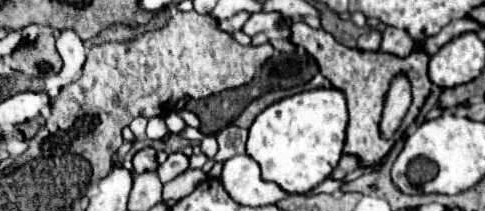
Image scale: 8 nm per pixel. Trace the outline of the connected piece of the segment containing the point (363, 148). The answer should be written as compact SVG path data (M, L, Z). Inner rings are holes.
M290 23L292 29L292 43L294 45L302 45L318 63L320 73L332 83L332 87L340 89L346 99L348 99L348 113L350 113L350 123L346 129L346 143L344 143L344 153L346 155L354 155L358 159L358 163L362 167L376 167L380 165L388 151L392 149L392 145L400 139L400 135L414 123L414 119L418 117L426 97L430 95L430 87L432 81L428 79L428 55L422 51L414 51L410 57L400 59L400 57L392 57L390 53L382 53L382 51L360 51L360 49L350 49L342 43L338 43L330 33L326 33L324 29L312 29L306 23ZM398 73L406 73L412 81L412 105L408 109L408 115L404 117L402 127L398 129L396 137L386 141L380 137L380 129L378 129L378 121L380 121L380 109L382 109L382 101L384 95L388 91L388 85L392 81L394 75Z

